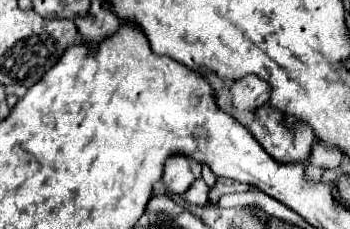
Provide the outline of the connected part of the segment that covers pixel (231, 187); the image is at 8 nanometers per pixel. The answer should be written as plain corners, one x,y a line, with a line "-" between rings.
217,177
215,185
209,191
209,203
211,205
217,205
221,195
225,195
225,193
237,193
237,191
249,191
249,189
251,187
247,187
247,185
239,183
239,181
231,181
231,179
225,179
225,177

